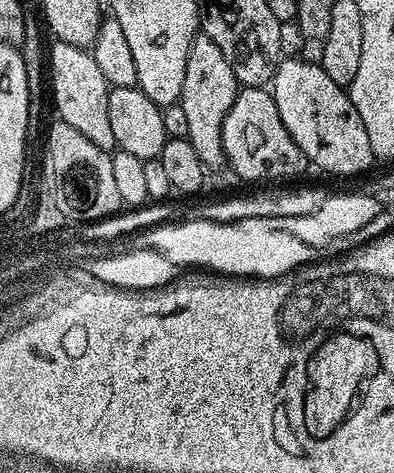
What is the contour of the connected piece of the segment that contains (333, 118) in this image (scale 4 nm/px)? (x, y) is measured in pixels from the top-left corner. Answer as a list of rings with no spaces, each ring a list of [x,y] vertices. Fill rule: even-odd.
[[[299,56],[284,57],[275,68],[273,93],[289,136],[305,152],[312,167],[320,166],[327,174],[359,174],[370,168],[375,153],[369,148],[365,124],[361,124],[357,108],[353,108],[350,93],[333,84],[322,66]]]

